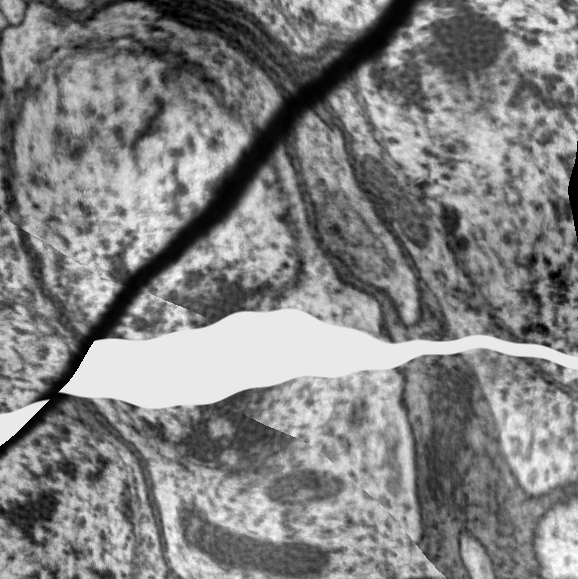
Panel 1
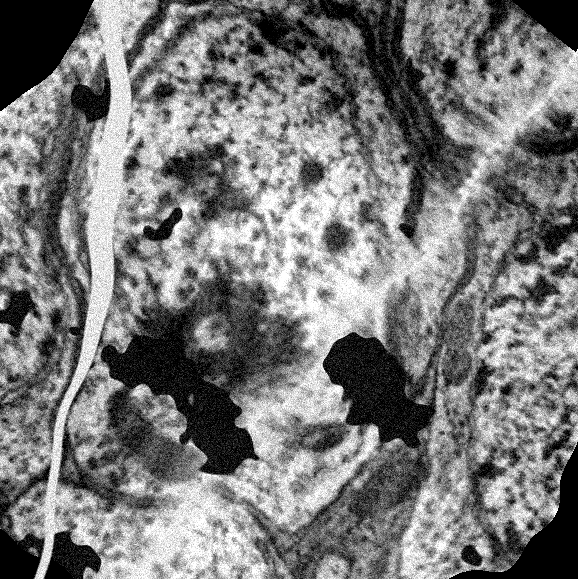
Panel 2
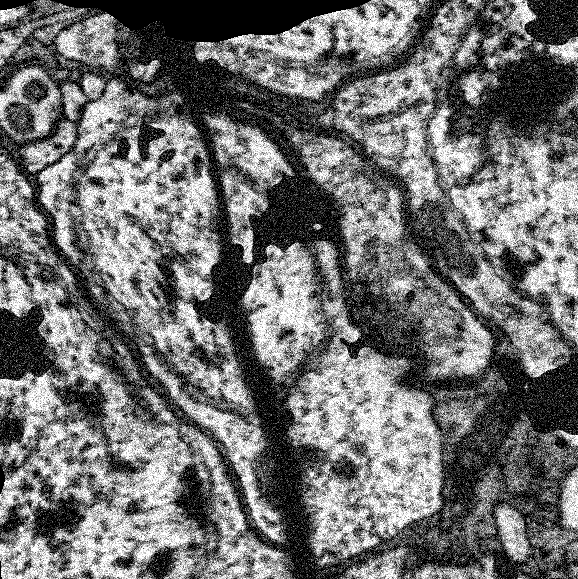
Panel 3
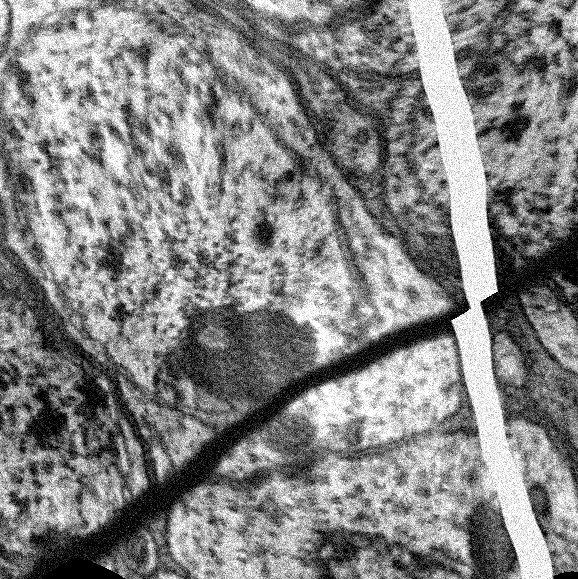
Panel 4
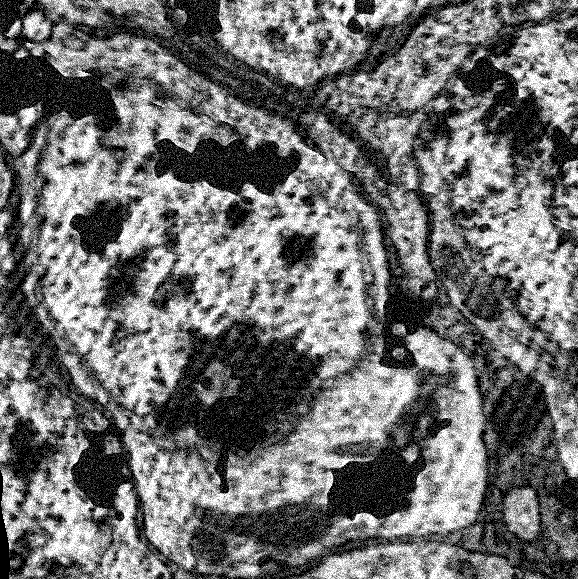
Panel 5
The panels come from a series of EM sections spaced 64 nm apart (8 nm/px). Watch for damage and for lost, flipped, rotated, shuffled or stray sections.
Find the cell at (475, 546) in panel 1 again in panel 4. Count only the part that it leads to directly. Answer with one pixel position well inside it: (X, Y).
(508, 356)

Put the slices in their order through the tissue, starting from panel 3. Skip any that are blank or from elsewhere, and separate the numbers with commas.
3, 1, 2, 5, 4

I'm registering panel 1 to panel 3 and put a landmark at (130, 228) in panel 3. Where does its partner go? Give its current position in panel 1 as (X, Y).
(82, 235)

